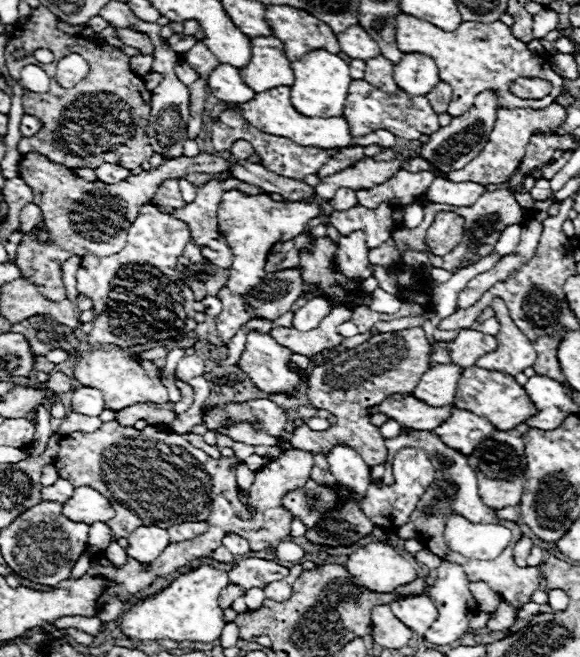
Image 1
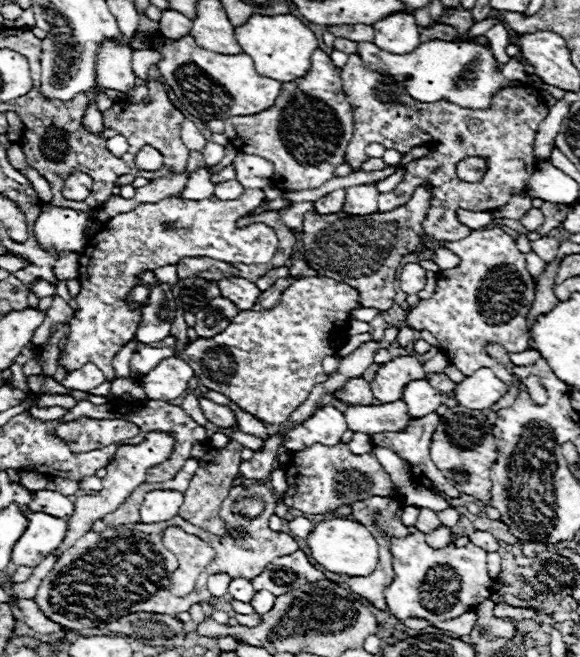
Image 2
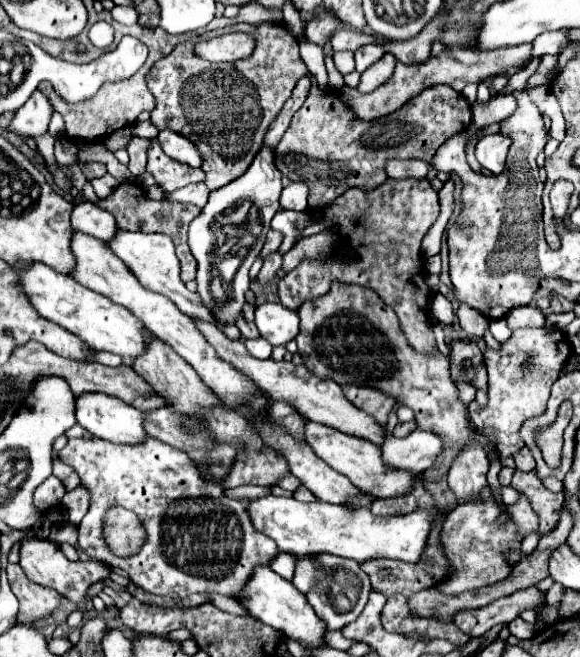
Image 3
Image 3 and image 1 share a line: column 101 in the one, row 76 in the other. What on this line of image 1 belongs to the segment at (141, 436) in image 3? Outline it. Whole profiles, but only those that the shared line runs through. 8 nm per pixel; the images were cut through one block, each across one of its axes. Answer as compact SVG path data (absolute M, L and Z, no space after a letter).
M410 52L394 66L394 80L410 96L426 96L438 82L438 66L430 56Z

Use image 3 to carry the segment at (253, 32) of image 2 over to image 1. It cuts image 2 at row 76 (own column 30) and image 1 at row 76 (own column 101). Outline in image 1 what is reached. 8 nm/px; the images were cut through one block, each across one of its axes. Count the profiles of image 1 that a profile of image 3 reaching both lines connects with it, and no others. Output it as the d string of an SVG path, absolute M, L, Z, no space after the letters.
M320 48L320 50L312 50L304 54L304 58L296 62L290 62L290 68L294 72L294 84L290 86L290 98L292 98L294 108L302 112L302 116L330 118L330 116L342 114L348 84L352 78L350 78L348 64L340 56L330 54L328 50Z

